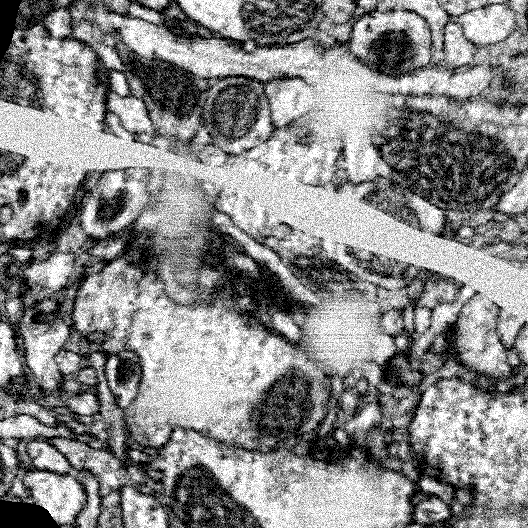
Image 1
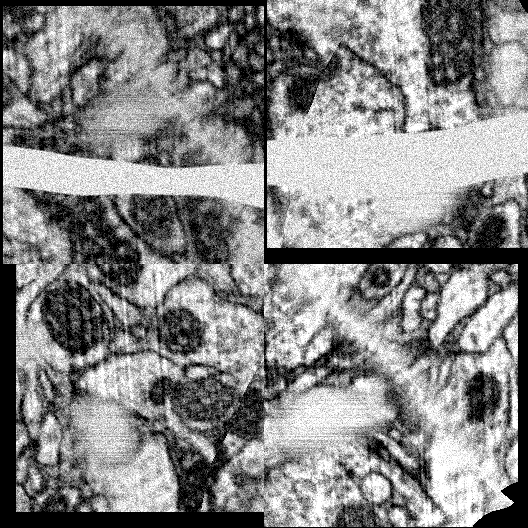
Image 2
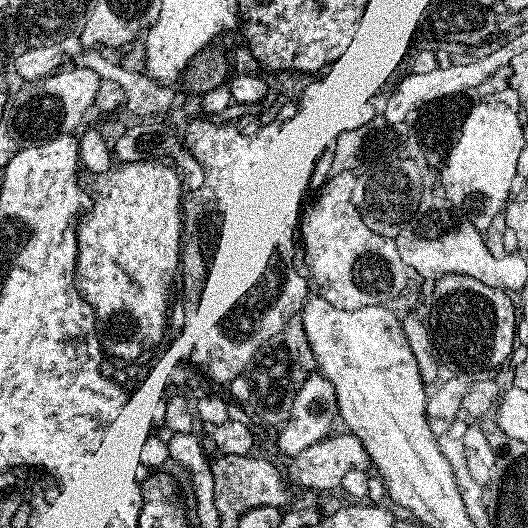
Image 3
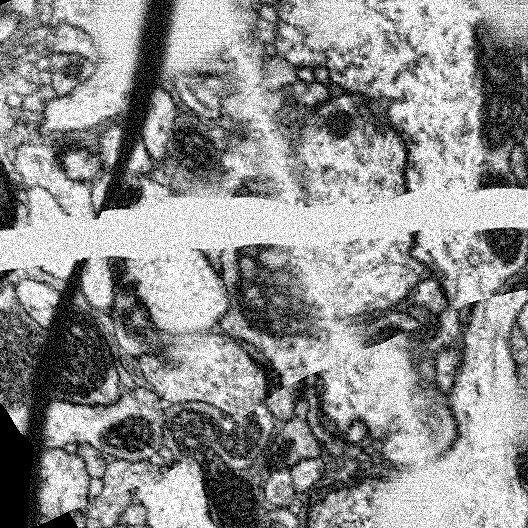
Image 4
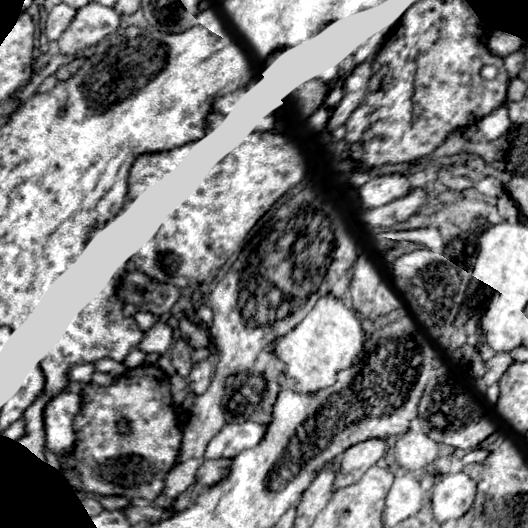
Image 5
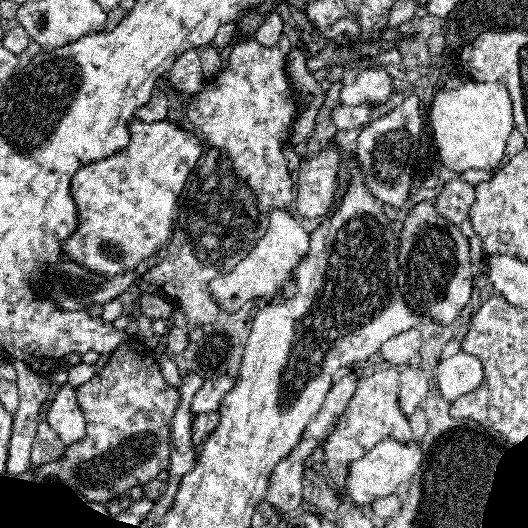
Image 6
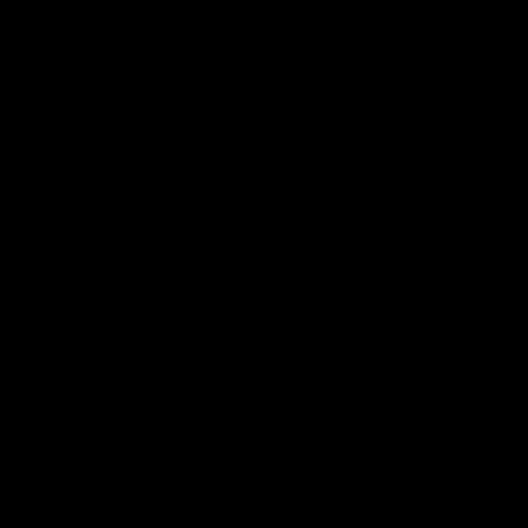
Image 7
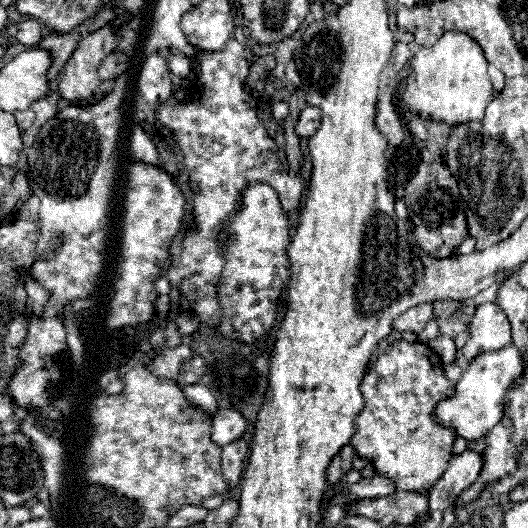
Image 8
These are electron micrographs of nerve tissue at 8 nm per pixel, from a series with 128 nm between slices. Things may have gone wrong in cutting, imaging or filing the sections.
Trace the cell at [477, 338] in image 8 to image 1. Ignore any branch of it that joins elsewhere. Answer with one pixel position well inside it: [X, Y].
[486, 25]

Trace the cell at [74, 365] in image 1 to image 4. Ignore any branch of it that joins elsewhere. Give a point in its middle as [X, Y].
[521, 351]

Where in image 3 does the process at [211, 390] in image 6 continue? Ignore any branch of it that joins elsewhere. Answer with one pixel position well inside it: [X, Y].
[311, 420]

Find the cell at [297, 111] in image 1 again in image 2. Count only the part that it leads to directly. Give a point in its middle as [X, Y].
[141, 384]

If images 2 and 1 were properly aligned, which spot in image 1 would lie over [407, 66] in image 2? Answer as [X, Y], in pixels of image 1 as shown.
[220, 466]

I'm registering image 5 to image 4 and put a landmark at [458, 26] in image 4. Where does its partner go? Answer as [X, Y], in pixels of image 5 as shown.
[4, 184]

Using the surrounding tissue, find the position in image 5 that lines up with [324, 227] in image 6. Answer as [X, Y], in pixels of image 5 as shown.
[369, 320]

